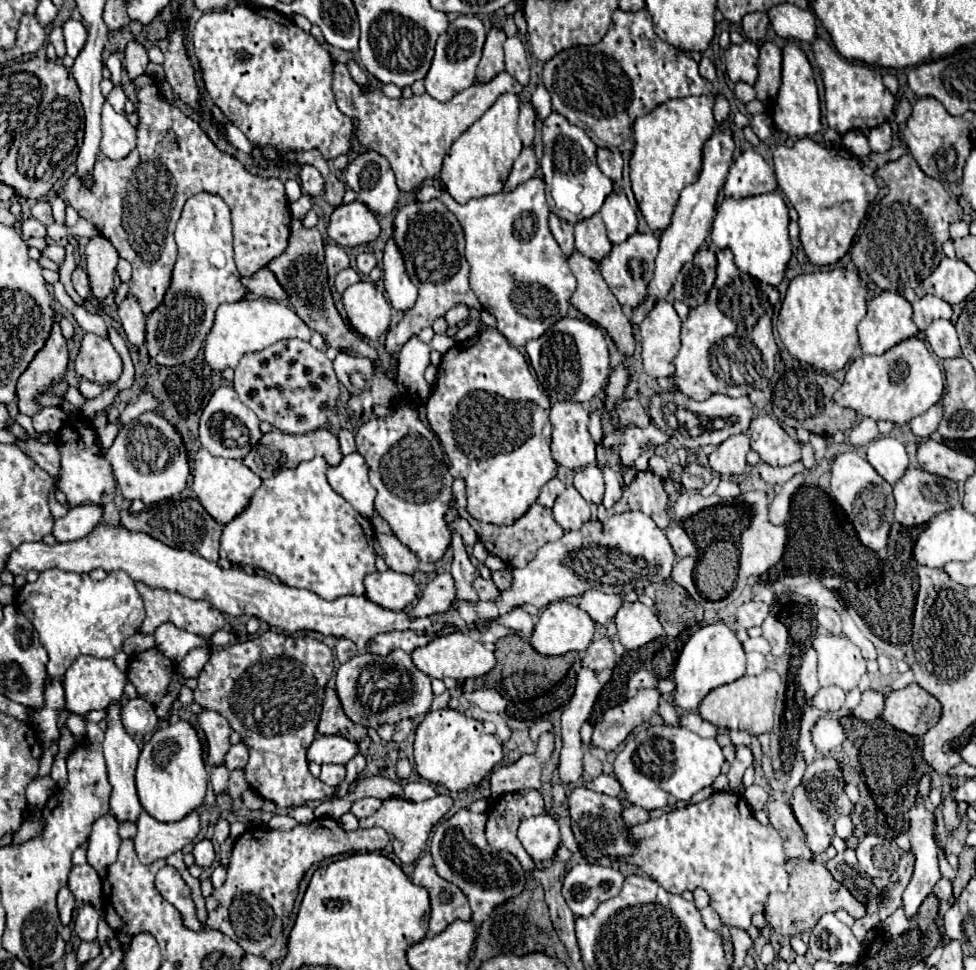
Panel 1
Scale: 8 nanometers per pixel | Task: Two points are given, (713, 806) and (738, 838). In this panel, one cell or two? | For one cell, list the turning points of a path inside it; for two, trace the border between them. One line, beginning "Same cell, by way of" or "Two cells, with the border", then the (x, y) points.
Same cell, by way of (724, 825)

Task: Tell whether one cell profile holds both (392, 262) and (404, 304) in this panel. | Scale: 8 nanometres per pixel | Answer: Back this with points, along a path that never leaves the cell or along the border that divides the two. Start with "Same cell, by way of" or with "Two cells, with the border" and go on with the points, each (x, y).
Same cell, by way of (399, 291)

